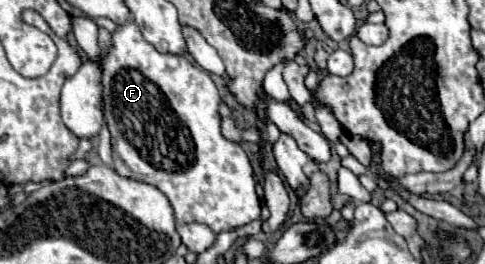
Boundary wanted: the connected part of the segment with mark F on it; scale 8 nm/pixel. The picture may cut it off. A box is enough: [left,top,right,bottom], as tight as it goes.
[103,22,261,234]

